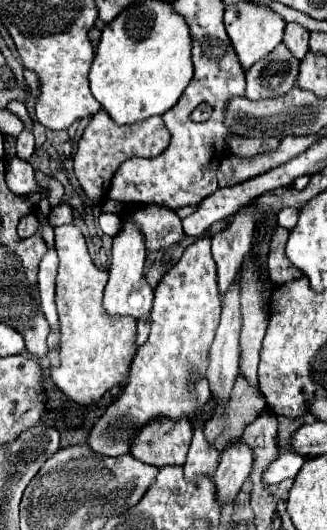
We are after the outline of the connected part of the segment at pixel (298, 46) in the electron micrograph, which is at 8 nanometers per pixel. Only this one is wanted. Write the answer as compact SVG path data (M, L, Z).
M288 23L284 29L284 43L288 45L288 49L294 53L294 57L302 59L308 51L308 29L302 29L302 25L298 23Z

